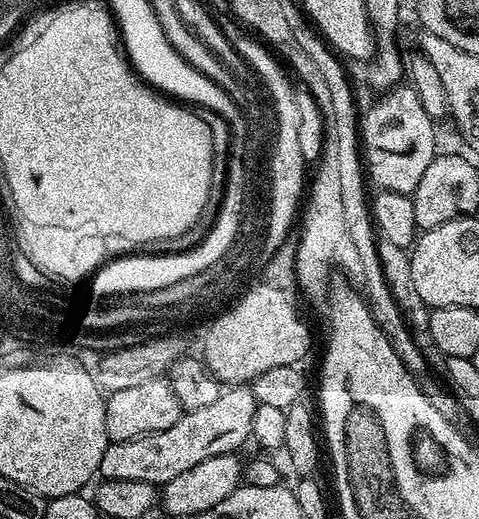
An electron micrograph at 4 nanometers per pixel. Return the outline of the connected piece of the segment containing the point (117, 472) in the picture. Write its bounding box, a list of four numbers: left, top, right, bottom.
[99,386,257,485]

